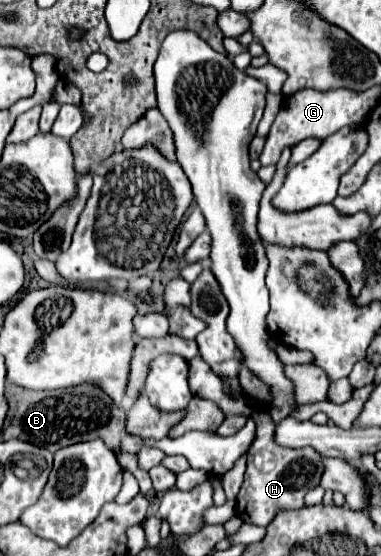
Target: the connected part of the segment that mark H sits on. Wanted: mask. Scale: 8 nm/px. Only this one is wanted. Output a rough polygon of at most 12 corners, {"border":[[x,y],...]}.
{"border":[[267,410],[237,494],[237,516],[267,526],[319,486],[323,456],[275,442]]}

